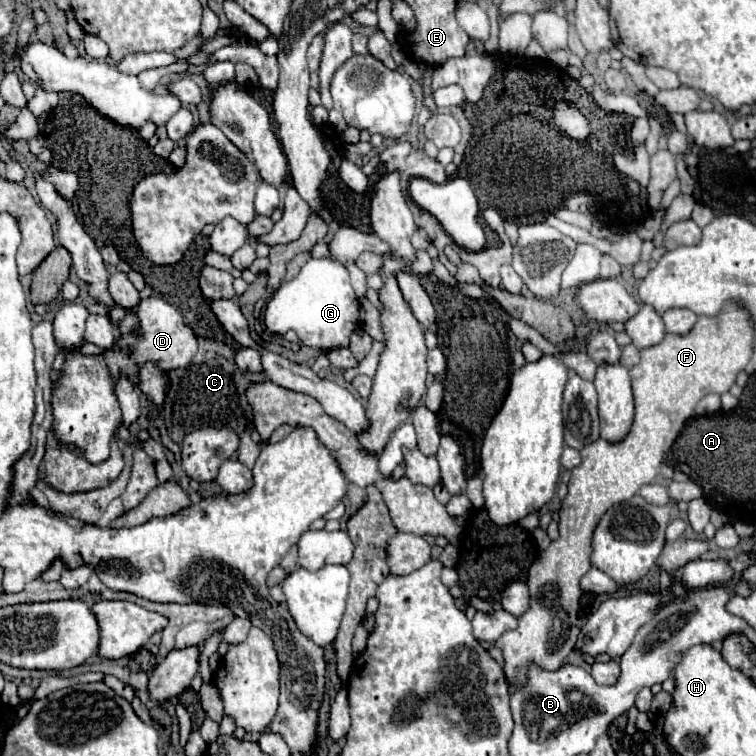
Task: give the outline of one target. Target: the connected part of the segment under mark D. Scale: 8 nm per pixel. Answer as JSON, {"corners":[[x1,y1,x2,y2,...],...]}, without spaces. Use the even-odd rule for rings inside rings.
{"corners":[[152,296,152,298,146,298,146,300,140,302,136,314,140,316,142,334,140,336,122,336,118,340,118,348,120,348,118,352,106,350,102,354,108,362,108,366,110,366,110,374,114,376,114,380,116,380,118,372,124,372,132,382,136,382,136,374,146,362,154,362,162,370,174,370,174,368,186,366,194,358,194,354,196,354,196,336,184,324,182,314,176,312,174,306,170,306,162,298],[128,350,130,350,130,356,128,356]]}

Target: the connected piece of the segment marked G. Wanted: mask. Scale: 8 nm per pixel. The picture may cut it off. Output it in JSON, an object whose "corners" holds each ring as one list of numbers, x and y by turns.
{"corners":[[310,258,294,280,284,282,274,292,266,306,264,320,268,332,284,336,288,330,294,330,310,348,324,352,348,348,350,336,360,322,360,304,358,298,354,298,348,270,330,258]]}

